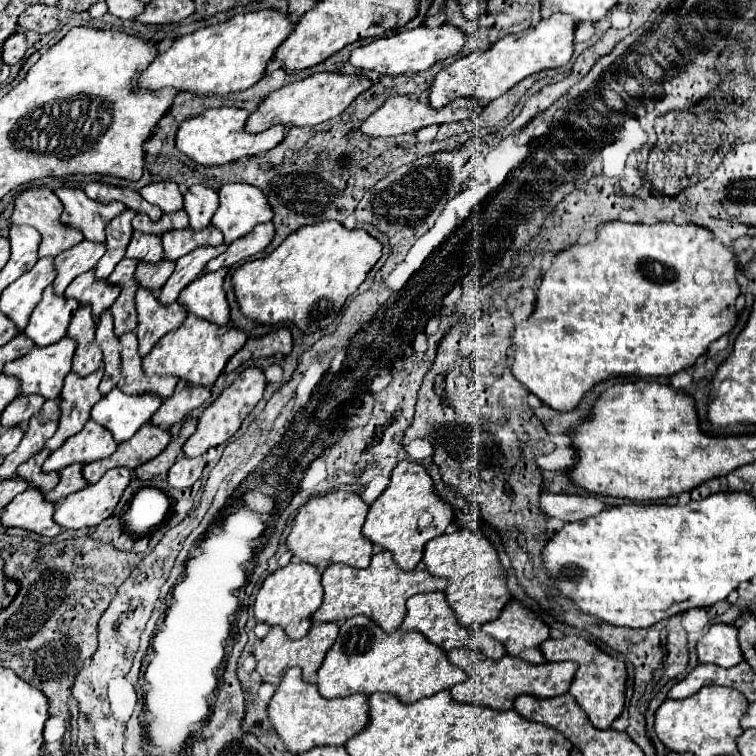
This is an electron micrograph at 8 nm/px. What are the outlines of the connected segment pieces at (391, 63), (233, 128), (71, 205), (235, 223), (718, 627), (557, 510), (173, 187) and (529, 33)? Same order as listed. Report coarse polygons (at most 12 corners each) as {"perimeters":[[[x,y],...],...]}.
{"perimeters":[[[452,24],[402,30],[358,46],[350,64],[388,76],[456,56]],[[210,108],[180,124],[176,146],[198,164],[266,152],[286,126],[246,132],[248,110]],[[58,188],[62,222],[104,242],[106,224],[126,208],[94,202],[82,188]],[[258,186],[220,188],[212,226],[224,244],[270,222],[272,206]],[[714,624],[698,642],[698,660],[722,668],[742,662],[738,628]],[[544,492],[540,508],[564,522],[600,514],[606,504],[578,494]],[[156,182],[142,198],[170,214],[182,208],[176,182]],[[554,14],[436,74],[430,106],[492,102],[568,64],[576,24]]]}

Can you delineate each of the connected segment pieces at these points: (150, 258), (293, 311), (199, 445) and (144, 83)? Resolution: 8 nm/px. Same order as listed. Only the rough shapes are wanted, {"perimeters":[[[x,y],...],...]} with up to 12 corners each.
{"perimeters":[[[132,234],[126,258],[162,260],[162,240],[156,234]],[[340,222],[242,264],[244,316],[330,326],[382,256]],[[250,366],[204,410],[188,458],[236,434],[266,388]],[[274,8],[178,38],[146,90],[254,86],[294,22]]]}

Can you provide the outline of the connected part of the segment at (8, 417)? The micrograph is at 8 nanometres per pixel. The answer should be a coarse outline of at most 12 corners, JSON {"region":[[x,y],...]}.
{"region":[[40,394],[16,396],[2,412],[2,426],[28,422],[42,408]]}

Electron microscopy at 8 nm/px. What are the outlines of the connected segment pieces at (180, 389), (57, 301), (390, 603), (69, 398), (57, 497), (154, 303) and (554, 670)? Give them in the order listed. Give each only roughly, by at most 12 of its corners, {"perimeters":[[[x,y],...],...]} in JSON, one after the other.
{"perimeters":[[[178,382],[152,416],[152,424],[170,428],[210,398],[210,386]],[[48,286],[24,332],[36,346],[66,336],[78,306]],[[382,550],[368,568],[332,564],[312,622],[356,614],[394,632],[412,594],[446,578],[402,570]],[[102,368],[70,372],[62,388],[62,416],[46,448],[60,448],[90,420],[102,398]],[[66,466],[46,500],[58,504],[68,494],[88,486],[84,466]],[[138,288],[140,354],[188,316],[178,300],[158,302],[158,292]],[[448,652],[468,672],[454,684],[456,702],[508,710],[520,694],[566,694],[576,662],[528,664],[504,656]]]}

